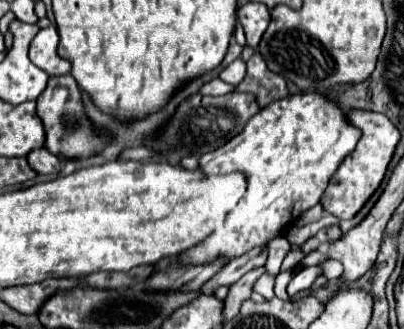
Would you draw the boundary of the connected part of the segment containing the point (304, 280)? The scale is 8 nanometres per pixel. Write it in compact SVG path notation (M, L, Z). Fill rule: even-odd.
M307 267L307 269L297 271L297 273L293 275L293 279L289 281L289 285L287 285L289 297L295 299L295 297L299 297L299 293L307 291L307 289L313 285L313 281L315 281L317 275L321 275L321 269L319 269L319 267Z

